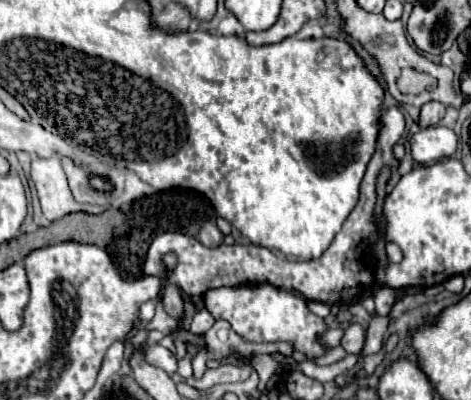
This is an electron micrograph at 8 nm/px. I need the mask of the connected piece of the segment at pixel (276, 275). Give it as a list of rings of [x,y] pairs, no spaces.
[[[389,107],[381,113],[381,129],[375,145],[375,153],[367,165],[365,177],[361,181],[361,193],[359,193],[359,203],[343,223],[341,231],[335,235],[333,243],[329,249],[319,257],[311,261],[283,261],[277,259],[269,249],[257,247],[257,245],[219,245],[215,249],[209,249],[201,245],[195,237],[183,235],[183,233],[159,233],[149,251],[147,251],[147,261],[145,261],[145,273],[147,275],[163,275],[161,267],[161,257],[169,251],[173,251],[179,259],[177,269],[171,273],[171,283],[183,287],[185,295],[189,297],[199,297],[209,289],[217,287],[231,287],[239,285],[245,281],[255,281],[255,283],[271,283],[279,289],[293,289],[301,293],[305,299],[311,301],[321,301],[321,303],[337,303],[337,301],[349,301],[355,295],[363,291],[363,287],[373,283],[373,261],[367,255],[369,247],[375,243],[377,233],[373,225],[373,207],[375,207],[375,179],[379,171],[387,165],[395,169],[399,161],[393,157],[393,145],[399,141],[403,129],[405,129],[405,119],[403,113],[397,107]]]

